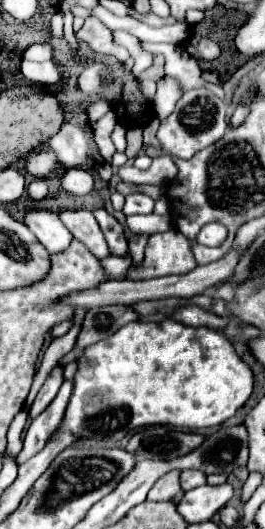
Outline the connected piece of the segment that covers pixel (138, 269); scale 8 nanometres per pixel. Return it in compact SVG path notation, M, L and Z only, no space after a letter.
M177 230L153 234L147 248L145 260L141 264L133 264L125 278L131 280L149 280L169 274L187 274L195 268L193 252L189 252L189 240L181 236Z

